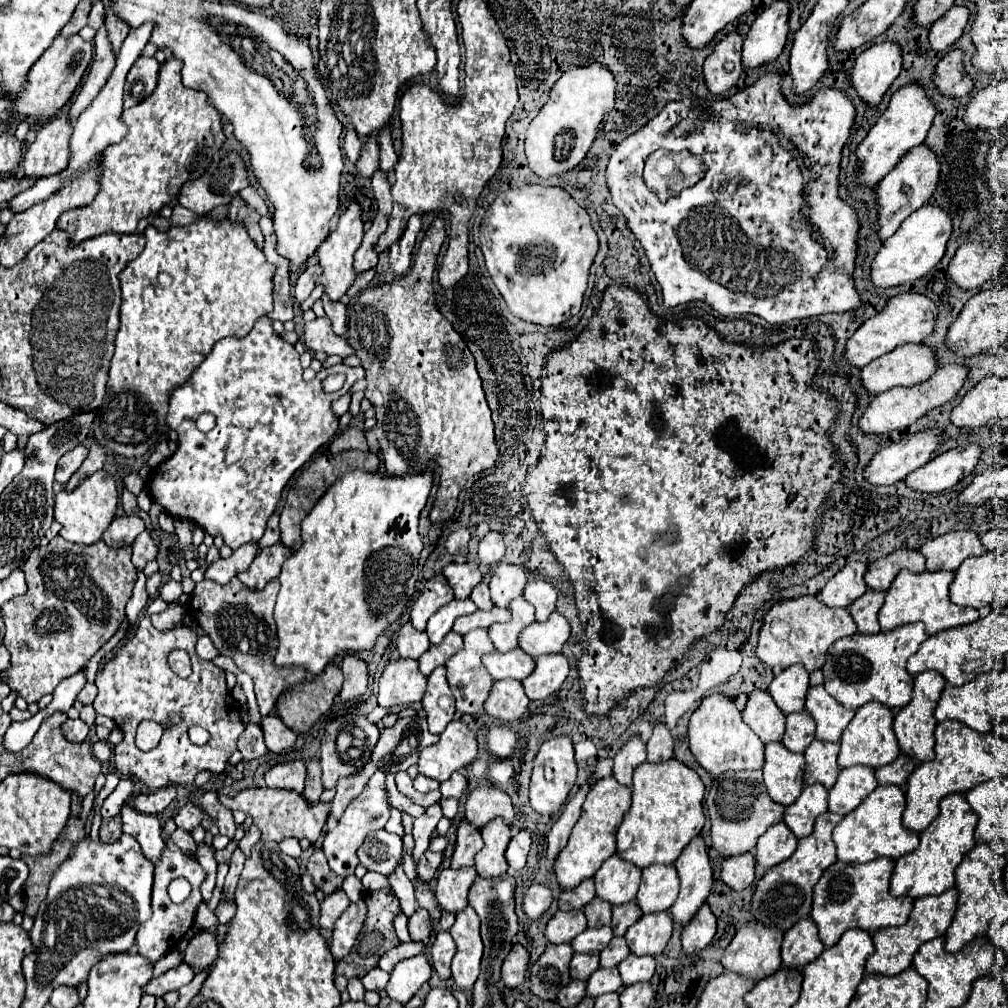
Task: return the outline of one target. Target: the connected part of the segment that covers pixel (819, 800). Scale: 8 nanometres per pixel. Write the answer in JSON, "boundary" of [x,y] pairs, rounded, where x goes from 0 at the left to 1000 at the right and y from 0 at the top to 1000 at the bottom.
{"boundary":[[[814,778],[799,780],[795,790],[779,802],[777,815],[787,823],[791,831],[799,831],[807,825],[809,812],[820,804],[822,786]]]}

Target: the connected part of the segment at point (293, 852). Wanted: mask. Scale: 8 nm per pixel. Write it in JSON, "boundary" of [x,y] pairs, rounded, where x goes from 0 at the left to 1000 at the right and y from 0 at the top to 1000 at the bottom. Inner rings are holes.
{"boundary":[[[285,831],[285,833],[279,833],[277,835],[277,841],[283,845],[283,847],[287,847],[287,849],[291,849],[291,851],[297,851],[299,849],[299,839],[297,839],[297,833],[295,831]]]}

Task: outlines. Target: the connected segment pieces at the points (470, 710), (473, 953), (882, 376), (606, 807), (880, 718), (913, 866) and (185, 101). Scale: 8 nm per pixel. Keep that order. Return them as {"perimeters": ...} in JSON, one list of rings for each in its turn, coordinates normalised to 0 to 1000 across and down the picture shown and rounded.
{"perimeters":[[[[479,623],[461,629],[459,635],[461,635],[459,643],[449,653],[445,653],[445,657],[441,659],[441,663],[443,663],[443,675],[445,675],[445,681],[447,681],[449,690],[453,694],[453,706],[475,710],[475,708],[481,706],[479,698],[481,698],[481,692],[485,692],[485,685],[489,683],[489,677],[491,677],[489,673],[485,673],[485,667],[481,665],[477,653],[481,649],[489,647],[491,643],[489,643],[489,637],[487,637],[483,625],[479,625]]],[[[467,899],[451,907],[453,913],[447,919],[447,929],[453,937],[453,946],[449,950],[447,962],[451,978],[465,982],[475,968],[475,954],[479,946],[479,935],[475,927],[475,911]]],[[[920,341],[890,343],[854,367],[856,383],[874,391],[888,383],[906,383],[930,367],[930,349]]],[[[602,770],[588,778],[586,786],[580,792],[576,812],[568,819],[566,831],[564,831],[563,839],[555,845],[553,855],[551,855],[551,869],[559,883],[570,881],[576,873],[586,871],[594,863],[594,859],[604,849],[610,847],[610,827],[612,827],[612,821],[618,815],[618,810],[624,804],[624,800],[626,800],[626,782],[616,780],[612,776],[612,772]]],[[[860,696],[858,700],[854,700],[834,730],[832,760],[840,762],[848,758],[858,758],[864,762],[872,762],[886,756],[892,750],[892,738],[884,720],[886,712],[888,712],[888,706],[880,700],[874,700],[874,696]]],[[[941,788],[934,794],[934,806],[932,810],[914,825],[912,839],[898,847],[898,851],[890,851],[888,863],[884,869],[884,881],[882,885],[886,889],[922,889],[922,887],[934,887],[947,879],[947,861],[953,857],[957,847],[967,839],[967,817],[969,808],[965,808],[965,802],[961,796],[957,796],[955,788]]],[[[166,58],[158,69],[158,81],[154,91],[142,99],[140,103],[122,109],[122,121],[126,123],[124,137],[108,145],[100,159],[100,175],[98,175],[98,190],[92,202],[82,208],[68,208],[61,212],[57,218],[57,226],[68,232],[70,242],[80,242],[98,232],[132,232],[136,228],[136,220],[146,214],[158,214],[158,208],[166,204],[172,196],[176,196],[180,185],[191,177],[197,177],[209,163],[211,153],[221,145],[223,133],[219,129],[217,111],[207,103],[207,95],[203,91],[195,91],[191,87],[184,87],[180,81],[180,62],[176,58]]]]}

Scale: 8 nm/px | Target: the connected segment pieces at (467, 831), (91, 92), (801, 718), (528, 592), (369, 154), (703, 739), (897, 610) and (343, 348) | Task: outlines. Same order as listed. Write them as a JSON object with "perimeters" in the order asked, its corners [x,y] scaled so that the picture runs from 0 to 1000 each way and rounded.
{"perimeters":[[[[457,813],[453,823],[453,839],[451,839],[447,861],[453,863],[459,859],[469,859],[469,851],[477,841],[479,841],[477,825],[469,821],[463,813]]],[[[102,26],[96,30],[96,34],[92,38],[92,46],[94,46],[94,56],[92,56],[88,73],[80,85],[80,91],[74,95],[74,99],[70,101],[70,105],[66,109],[70,121],[74,121],[80,115],[80,111],[90,105],[90,101],[100,91],[100,87],[104,85],[104,81],[114,65],[114,56],[112,56],[112,50],[110,50],[110,44],[106,40],[106,32]]],[[[801,704],[781,710],[781,724],[779,724],[779,730],[775,736],[785,746],[797,746],[807,736],[807,732],[809,732],[807,712],[803,712]]],[[[525,575],[525,579],[519,585],[519,591],[523,593],[523,597],[527,597],[531,601],[533,617],[541,617],[545,613],[545,609],[551,605],[553,587],[541,575]]],[[[372,133],[362,137],[360,153],[358,153],[358,157],[356,157],[356,161],[352,165],[354,165],[354,171],[360,177],[368,177],[376,169],[376,141],[374,141]]],[[[705,688],[697,692],[695,700],[688,706],[684,714],[684,742],[691,756],[707,770],[721,764],[751,764],[757,760],[759,738],[751,732],[751,728],[747,728],[747,724],[743,724],[743,720],[739,720],[729,694],[719,692],[719,688]]],[[[894,565],[890,569],[890,573],[886,575],[884,583],[880,585],[878,591],[878,599],[872,605],[872,619],[874,625],[886,625],[894,619],[902,619],[902,617],[916,617],[918,619],[918,627],[930,629],[934,625],[945,623],[945,621],[955,621],[961,617],[967,617],[971,613],[971,607],[967,603],[955,603],[943,597],[941,593],[941,579],[945,577],[947,569],[943,565],[934,565],[934,567],[914,567],[914,569],[906,569],[904,565]]],[[[314,315],[307,321],[303,321],[303,343],[311,349],[322,349],[322,351],[334,351],[338,355],[350,353],[350,343],[346,343],[346,337],[340,333],[330,331],[326,315]]]]}

